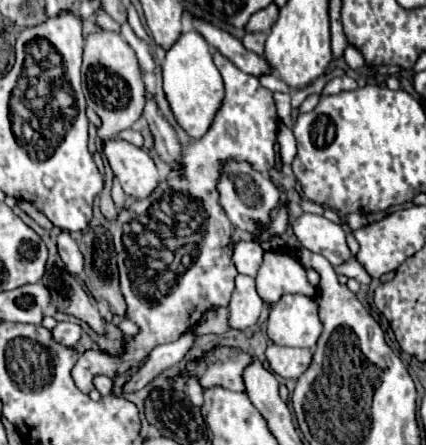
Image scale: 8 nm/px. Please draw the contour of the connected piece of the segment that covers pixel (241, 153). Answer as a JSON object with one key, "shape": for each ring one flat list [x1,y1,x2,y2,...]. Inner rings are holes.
{"shape":[[215,52,213,54,213,60,215,60,215,66,219,68,221,76,223,76,223,82,225,82,225,98,221,102,221,108,217,110,215,114,215,120,213,124,209,126,207,134,193,142,185,154,183,154,183,176,175,176,175,172,169,172,167,180,159,184,159,188,147,198,147,200,139,200,139,202,133,202,127,210,119,212,119,218,115,222,115,228,113,228,113,238,117,240,117,262,119,262,119,274,121,274,121,290,123,290,123,296,125,296,125,302,127,302,127,318,133,320,135,324,139,324,141,332,137,334,137,338,133,342,127,344,125,348,125,354,121,358,113,358,109,354,103,354,99,350,89,350,89,352,83,352,79,362,75,364,73,368,73,380,75,384,87,394,91,388,93,388,93,376,95,374,105,374,105,376,115,376,119,372,125,372,127,368,139,364,155,346,159,344,167,344,167,342,175,342,181,334,189,332,191,328,195,328,195,324,201,320,201,316,211,310,211,308,229,308,229,300,231,300,231,294,233,294,233,280,237,276,237,268,233,266,231,262,231,250,229,250,229,244,231,244,231,232,233,232,233,224,227,220,225,212,219,208,219,202,217,202,217,178,219,178,219,166,221,162,225,162,227,158,237,158,237,160,245,160,249,162,255,170,267,174,273,170,275,166,275,136,277,136,277,124,279,124,279,116,277,116,277,108,275,108,275,102,273,102,273,92,263,88,257,80,257,76,251,76,251,74,245,74,243,70,239,70,231,60,227,60,221,52],[151,210,159,210,163,212,163,220,161,224,167,224,169,230,173,232,191,232,191,260,153,260,153,266,159,274,137,274,137,270,131,268,131,260,127,260,127,252,125,252,125,246,123,246,123,232,125,232,125,226,131,224,131,220,139,220,143,216,155,216,151,214]]}

